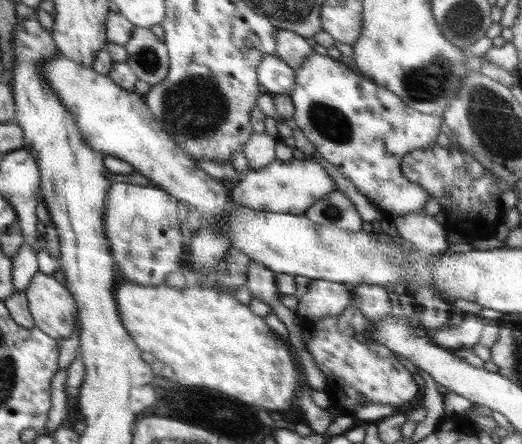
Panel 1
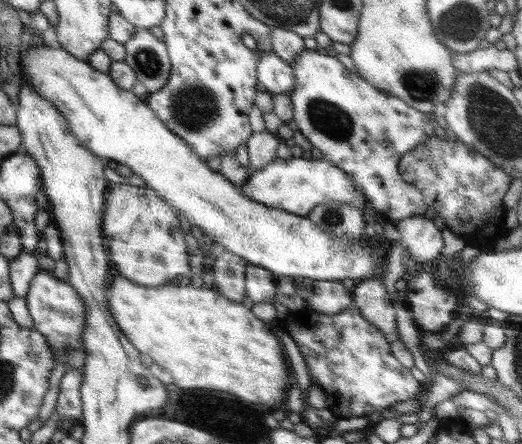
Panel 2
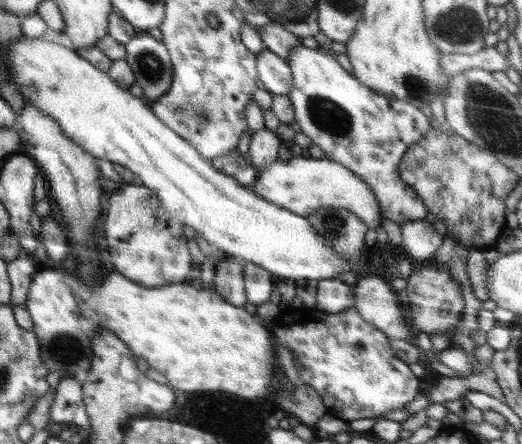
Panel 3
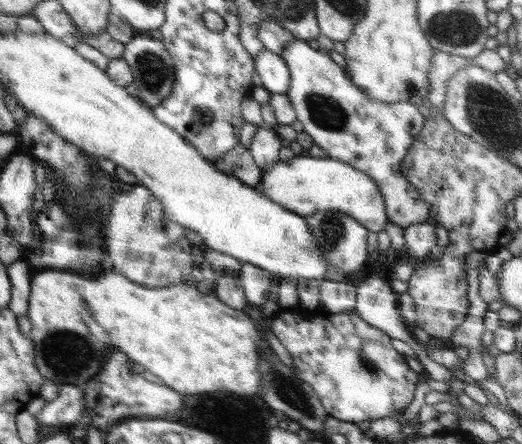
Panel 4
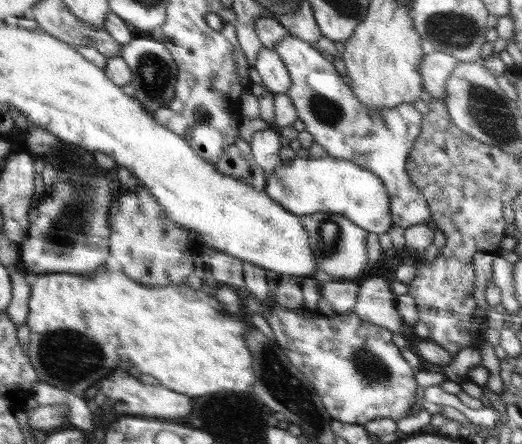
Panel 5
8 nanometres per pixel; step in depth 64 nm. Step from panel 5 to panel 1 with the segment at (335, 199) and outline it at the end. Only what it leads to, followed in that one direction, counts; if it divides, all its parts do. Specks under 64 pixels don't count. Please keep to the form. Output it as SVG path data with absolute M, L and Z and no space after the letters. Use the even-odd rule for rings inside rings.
M274 160L269 166L251 170L235 182L234 188L230 190L230 199L234 209L242 205L251 210L305 215L312 204L322 200L324 196L330 196L332 192L339 192L334 175L316 160Z

